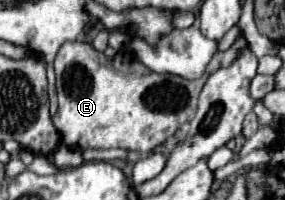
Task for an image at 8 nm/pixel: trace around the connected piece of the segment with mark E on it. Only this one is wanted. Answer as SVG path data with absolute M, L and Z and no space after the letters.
M240 36L230 50L214 54L204 78L186 80L172 74L156 74L138 60L130 60L130 56L126 60L126 54L108 60L86 42L64 42L54 60L58 88L58 112L52 116L54 128L60 132L62 142L76 150L124 148L152 152L156 146L164 144L178 126L194 118L198 94L206 78L218 68L232 64L244 44L246 40Z

